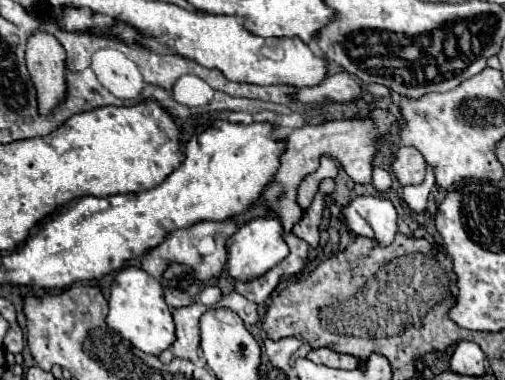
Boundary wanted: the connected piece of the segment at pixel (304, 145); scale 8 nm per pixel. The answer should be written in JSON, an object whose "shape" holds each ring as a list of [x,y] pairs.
{"shape":[[[371,111],[371,119],[341,119],[341,121],[327,121],[321,125],[303,125],[299,129],[293,129],[285,135],[287,151],[281,155],[281,167],[275,175],[275,181],[263,191],[261,203],[271,209],[271,215],[277,217],[285,229],[285,233],[291,231],[291,227],[301,219],[303,209],[297,205],[295,195],[299,183],[309,175],[315,173],[319,167],[319,159],[323,155],[333,155],[341,161],[347,175],[359,183],[369,185],[371,183],[371,159],[375,153],[375,139],[389,133],[397,125],[397,119],[391,111]]]}

